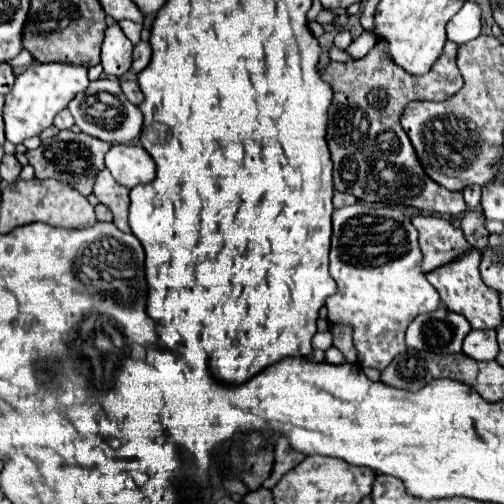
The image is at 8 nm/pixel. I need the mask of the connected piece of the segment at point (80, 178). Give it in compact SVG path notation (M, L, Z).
M64 129L56 137L42 141L38 149L26 151L26 157L28 157L30 165L36 169L38 179L54 177L54 179L66 181L74 189L78 189L84 197L88 197L92 193L96 173L104 167L104 155L108 153L108 149L110 149L110 145L100 141L100 139L94 139L94 137L84 135L84 133L74 133L70 129Z

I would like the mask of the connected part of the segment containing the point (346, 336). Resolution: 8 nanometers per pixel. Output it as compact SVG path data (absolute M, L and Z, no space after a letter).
M334 325L332 327L332 335L334 335L334 347L342 351L342 355L346 357L348 363L358 363L358 357L356 357L356 349L352 345L352 331L348 327L340 327L340 325Z

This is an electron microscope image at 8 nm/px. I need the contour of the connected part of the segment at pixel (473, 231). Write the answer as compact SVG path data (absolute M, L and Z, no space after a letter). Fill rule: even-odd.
M468 211L462 217L462 231L472 247L484 251L488 247L488 229L484 227L484 215L480 211Z

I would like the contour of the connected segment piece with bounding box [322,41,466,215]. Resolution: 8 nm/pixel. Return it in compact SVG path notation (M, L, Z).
M380 41L362 59L346 63L332 61L322 77L334 89L328 115L328 145L334 161L334 189L348 191L366 203L412 205L424 211L460 215L466 203L460 191L448 191L432 181L422 169L418 155L400 127L400 117L410 101L441 102L462 89L462 75L456 67L458 43L448 41L428 77L410 75L388 55L388 43Z

